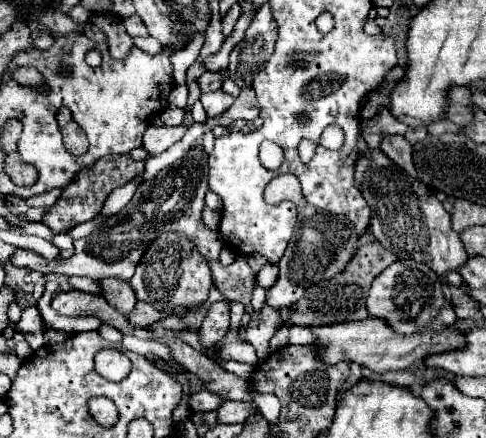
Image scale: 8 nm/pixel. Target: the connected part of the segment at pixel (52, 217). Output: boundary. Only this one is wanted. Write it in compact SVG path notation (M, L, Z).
M117 155L117 157L103 157L101 161L97 161L93 167L83 169L77 179L65 187L65 191L61 193L59 201L49 209L49 213L43 217L43 223L57 233L57 229L73 229L79 223L85 223L89 219L93 219L95 215L99 215L107 195L125 185L129 179L133 179L135 175L143 173L143 161L133 161L129 155Z

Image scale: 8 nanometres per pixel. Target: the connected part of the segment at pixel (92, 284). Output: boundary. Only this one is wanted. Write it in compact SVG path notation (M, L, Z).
M66 276L66 278L77 290L93 293L93 295L102 295L99 283L91 278L78 276Z

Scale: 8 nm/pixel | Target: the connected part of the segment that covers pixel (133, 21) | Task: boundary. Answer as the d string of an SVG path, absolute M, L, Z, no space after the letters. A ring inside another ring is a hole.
M137 15L123 19L123 25L125 25L125 29L127 29L127 33L129 33L131 37L149 37L149 31L147 31L145 23L143 23L141 17L137 17Z

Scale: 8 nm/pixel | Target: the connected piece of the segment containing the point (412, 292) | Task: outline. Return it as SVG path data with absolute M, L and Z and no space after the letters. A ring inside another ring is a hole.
M397 259L373 279L367 295L367 309L369 315L389 321L399 333L415 333L415 329L421 327L445 329L457 321L453 305L443 297L437 273L429 265L413 259Z

